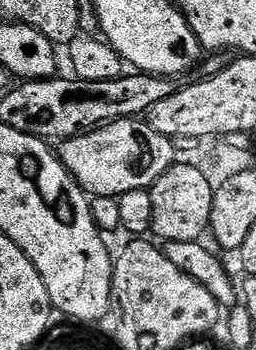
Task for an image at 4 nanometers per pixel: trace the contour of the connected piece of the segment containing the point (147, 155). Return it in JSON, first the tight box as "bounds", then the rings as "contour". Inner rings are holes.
{"bounds":[58,118,177,198],"contour":[[[125,118],[101,124],[99,128],[63,141],[59,145],[60,152],[58,148],[58,160],[89,197],[118,198],[130,190],[151,189],[157,178],[177,159],[172,144],[169,137],[157,136],[143,119]]]}

